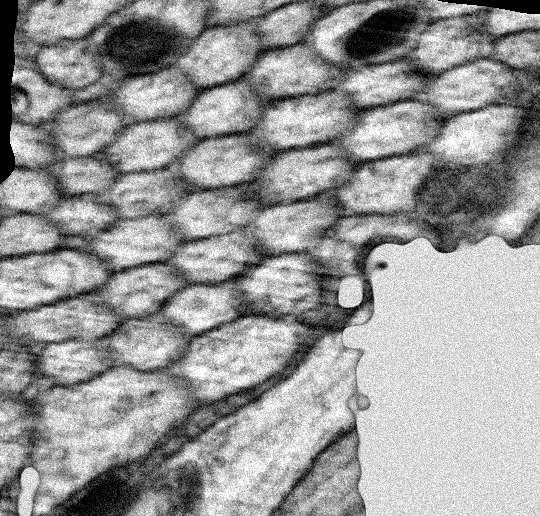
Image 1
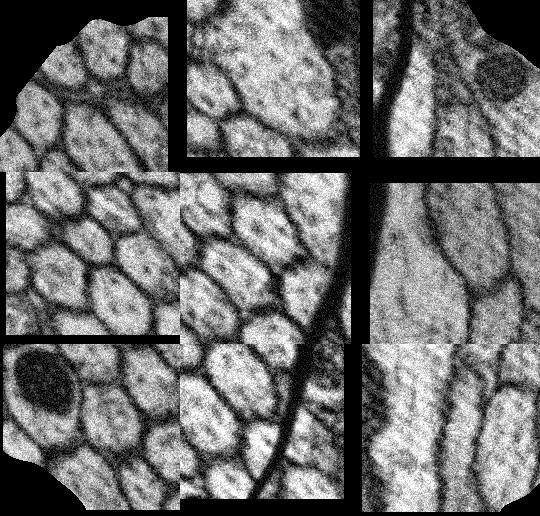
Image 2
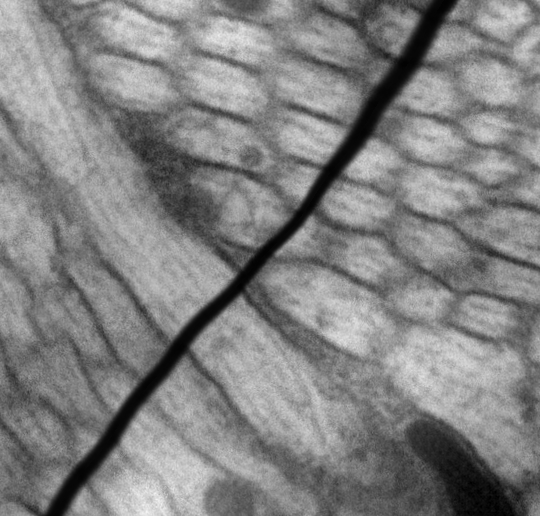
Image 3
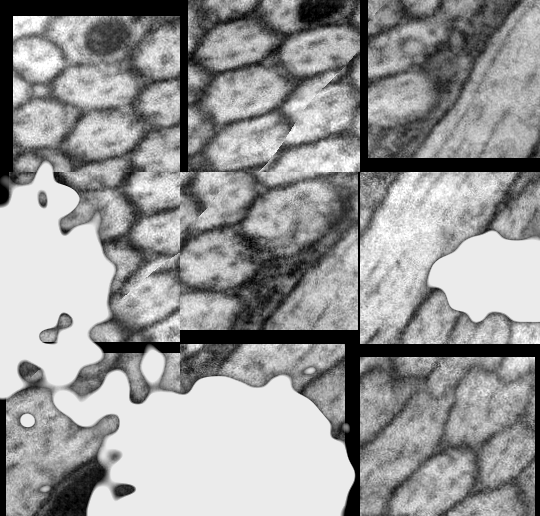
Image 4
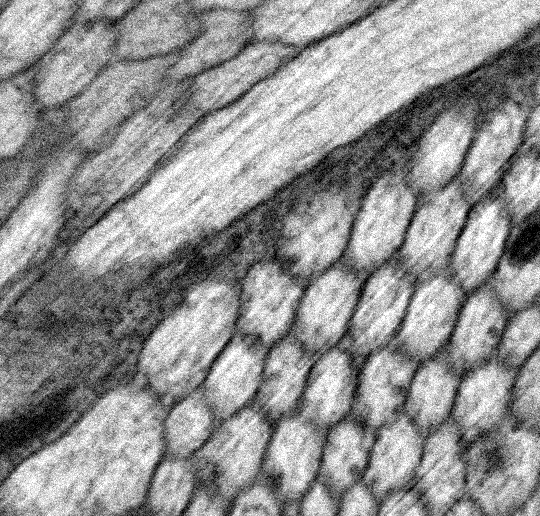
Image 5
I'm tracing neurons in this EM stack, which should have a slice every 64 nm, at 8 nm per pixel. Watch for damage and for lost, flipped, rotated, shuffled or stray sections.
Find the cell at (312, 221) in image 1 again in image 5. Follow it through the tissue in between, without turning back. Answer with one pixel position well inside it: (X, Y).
(321, 320)

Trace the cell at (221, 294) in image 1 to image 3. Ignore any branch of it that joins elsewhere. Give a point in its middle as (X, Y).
(370, 260)

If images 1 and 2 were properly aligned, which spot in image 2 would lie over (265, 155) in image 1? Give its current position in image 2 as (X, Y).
(202, 373)

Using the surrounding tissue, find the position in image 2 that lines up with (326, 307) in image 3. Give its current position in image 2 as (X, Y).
(332, 210)

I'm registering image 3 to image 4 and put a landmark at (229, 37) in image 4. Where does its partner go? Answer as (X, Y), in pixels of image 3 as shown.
(351, 40)

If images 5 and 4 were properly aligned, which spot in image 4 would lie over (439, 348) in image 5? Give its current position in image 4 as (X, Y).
(202, 86)

